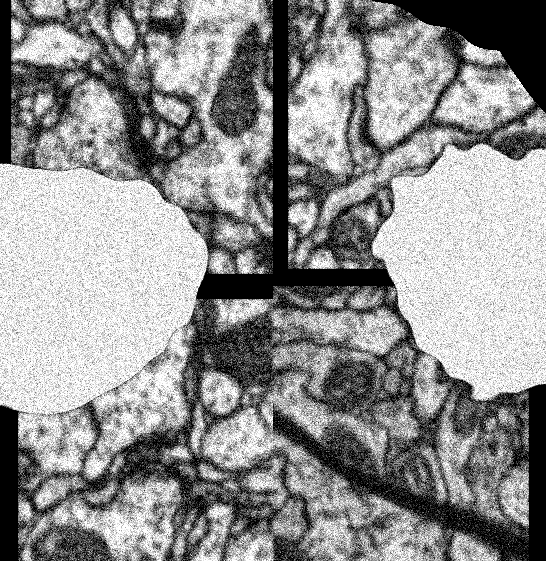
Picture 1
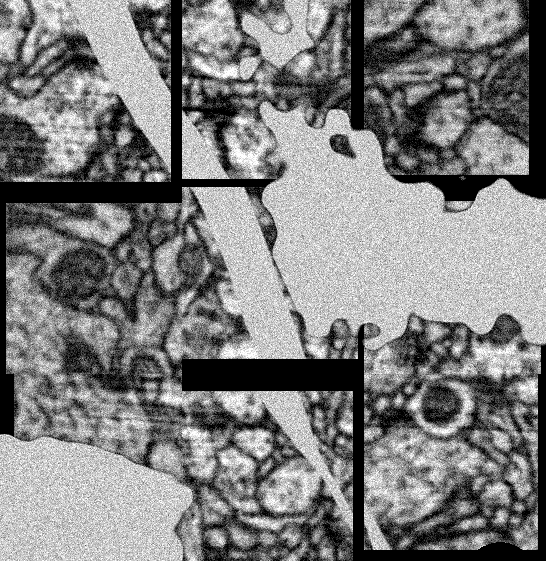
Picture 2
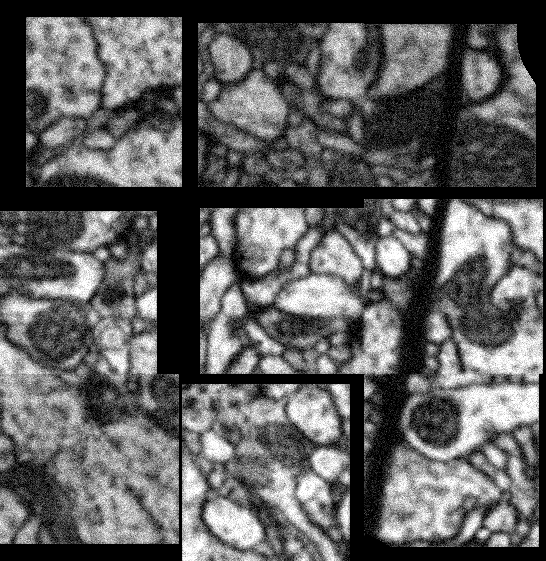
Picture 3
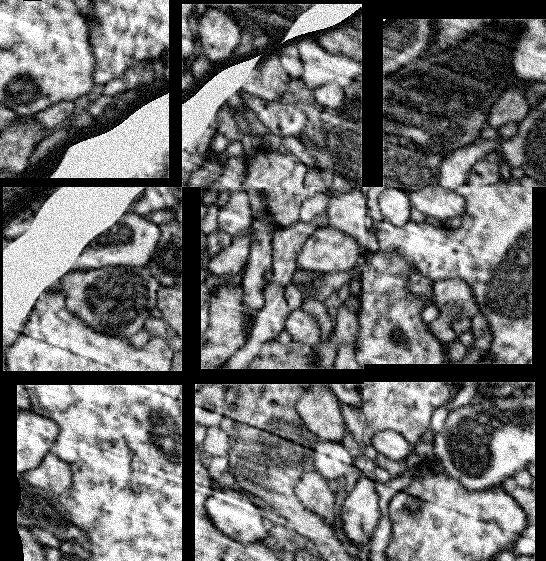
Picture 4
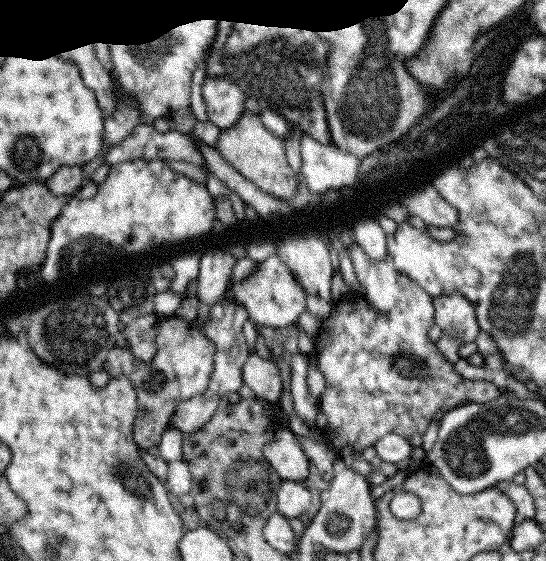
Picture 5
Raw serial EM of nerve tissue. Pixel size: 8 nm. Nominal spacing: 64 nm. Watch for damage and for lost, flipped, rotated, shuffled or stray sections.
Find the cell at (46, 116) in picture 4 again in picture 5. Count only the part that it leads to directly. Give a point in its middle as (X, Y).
(67, 181)

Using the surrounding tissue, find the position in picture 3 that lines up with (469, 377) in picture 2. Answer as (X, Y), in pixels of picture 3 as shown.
(463, 389)

